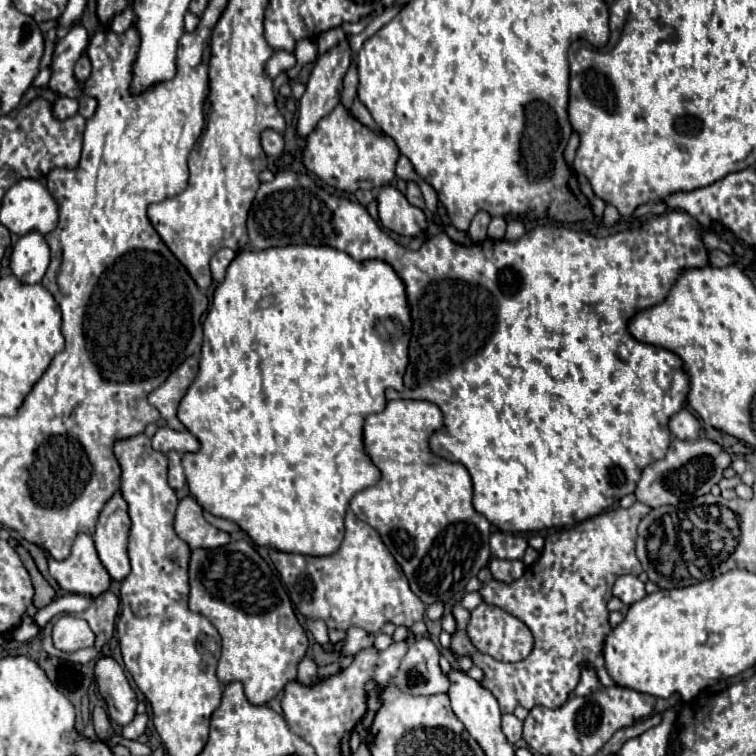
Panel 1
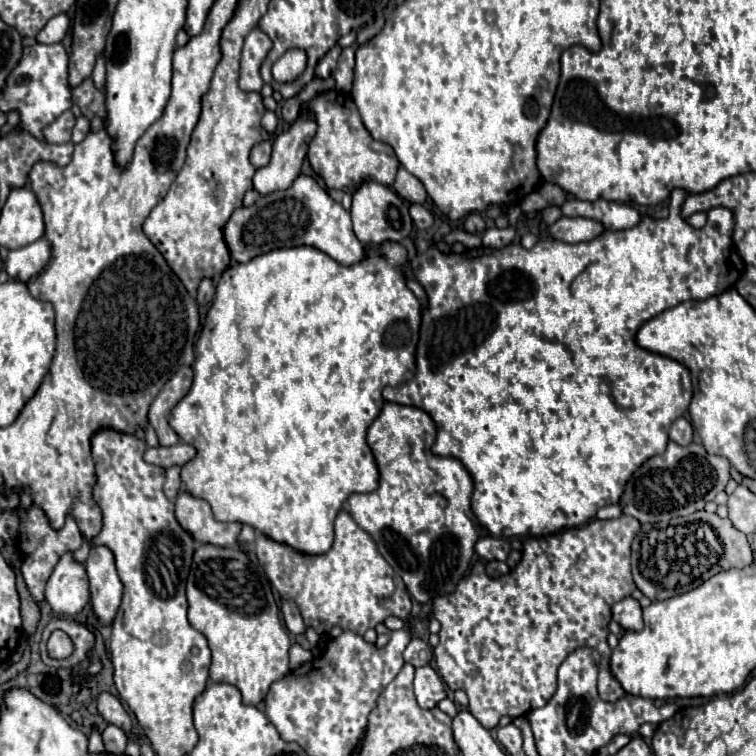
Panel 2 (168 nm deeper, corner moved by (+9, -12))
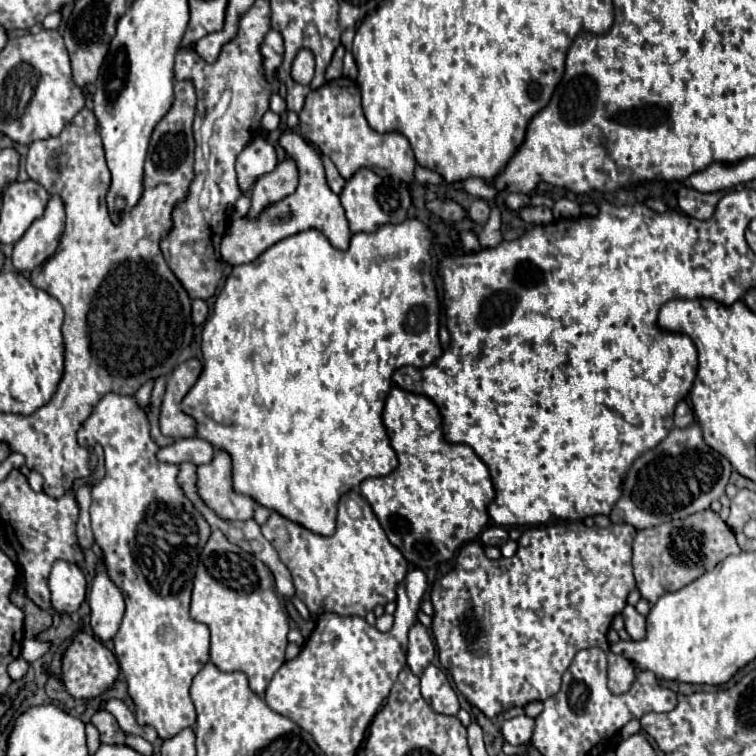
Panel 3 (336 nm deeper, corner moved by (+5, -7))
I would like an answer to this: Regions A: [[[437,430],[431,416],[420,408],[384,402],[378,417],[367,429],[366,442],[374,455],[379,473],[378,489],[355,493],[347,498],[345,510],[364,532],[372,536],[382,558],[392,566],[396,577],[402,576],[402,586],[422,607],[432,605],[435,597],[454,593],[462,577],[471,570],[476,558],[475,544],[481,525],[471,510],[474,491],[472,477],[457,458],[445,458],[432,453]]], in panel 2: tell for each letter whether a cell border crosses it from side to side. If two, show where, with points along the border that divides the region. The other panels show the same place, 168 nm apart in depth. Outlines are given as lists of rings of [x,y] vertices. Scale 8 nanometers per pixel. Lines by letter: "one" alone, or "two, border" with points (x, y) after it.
A: one

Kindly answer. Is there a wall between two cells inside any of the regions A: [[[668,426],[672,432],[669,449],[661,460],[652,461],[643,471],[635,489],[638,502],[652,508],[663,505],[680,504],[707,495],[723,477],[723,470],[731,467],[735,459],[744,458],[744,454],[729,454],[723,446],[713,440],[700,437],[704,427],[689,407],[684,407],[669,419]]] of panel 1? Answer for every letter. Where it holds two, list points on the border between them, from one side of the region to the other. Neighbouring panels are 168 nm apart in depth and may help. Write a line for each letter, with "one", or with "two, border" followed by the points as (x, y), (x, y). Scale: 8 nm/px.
A: two, border (673, 436), (687, 440), (700, 437)

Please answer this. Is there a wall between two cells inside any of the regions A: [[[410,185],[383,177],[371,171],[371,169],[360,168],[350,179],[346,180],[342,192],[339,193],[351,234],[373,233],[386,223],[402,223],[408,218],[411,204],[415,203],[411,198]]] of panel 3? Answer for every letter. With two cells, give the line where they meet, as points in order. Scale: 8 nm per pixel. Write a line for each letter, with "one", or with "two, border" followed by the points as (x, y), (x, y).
A: one

